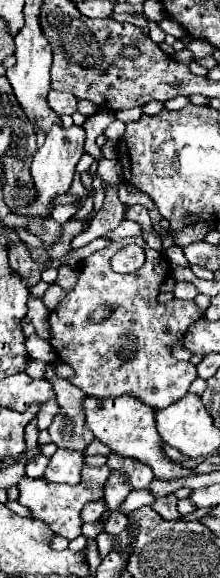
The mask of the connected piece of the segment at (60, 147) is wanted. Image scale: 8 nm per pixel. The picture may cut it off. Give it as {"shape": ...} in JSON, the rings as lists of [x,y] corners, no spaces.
{"shape":[[[52,125],[52,129],[48,131],[46,135],[46,141],[44,145],[36,151],[34,159],[32,159],[32,165],[30,165],[30,171],[32,171],[32,181],[38,189],[38,199],[28,205],[28,207],[20,207],[16,209],[16,213],[20,215],[50,215],[50,201],[52,197],[56,195],[64,195],[74,179],[74,173],[76,173],[76,165],[84,153],[84,139],[86,139],[86,131],[84,127],[78,127],[78,125],[72,125],[72,127],[62,127],[62,125]]]}

